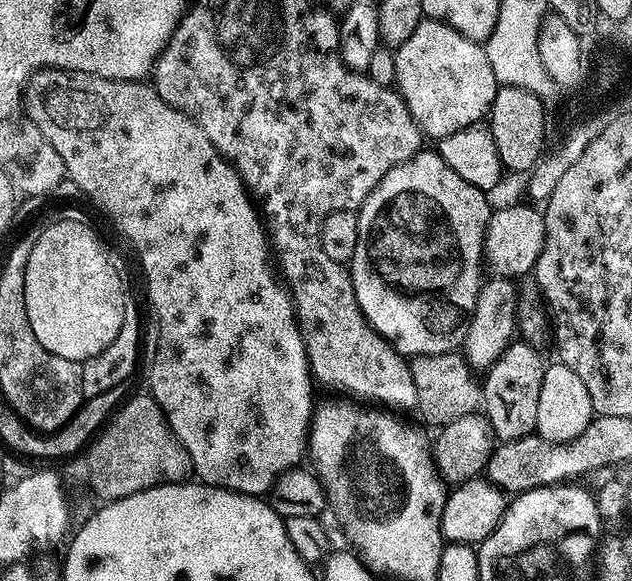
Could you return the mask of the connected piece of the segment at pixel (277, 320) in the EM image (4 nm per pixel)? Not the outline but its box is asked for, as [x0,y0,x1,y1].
[32,73,316,497]

